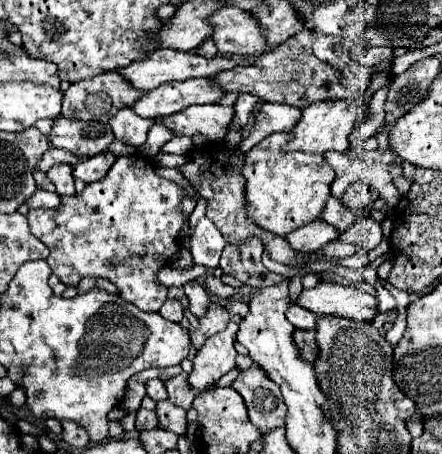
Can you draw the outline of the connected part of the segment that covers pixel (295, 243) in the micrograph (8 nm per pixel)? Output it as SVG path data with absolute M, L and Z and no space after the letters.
M314 220L302 228L296 228L294 232L290 232L286 236L288 244L296 252L316 252L318 248L326 246L328 242L332 242L336 238L338 238L338 232L324 220Z

